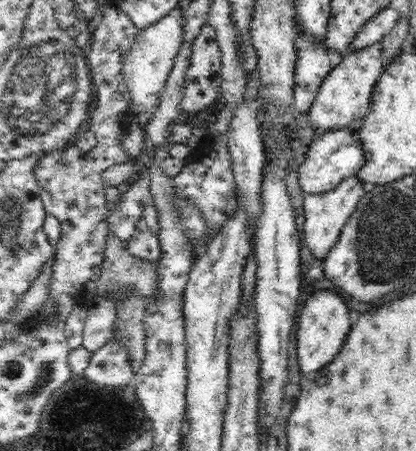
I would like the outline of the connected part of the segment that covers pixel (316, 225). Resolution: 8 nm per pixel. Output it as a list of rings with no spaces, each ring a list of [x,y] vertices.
[[[358,174],[349,176],[342,180],[333,191],[320,194],[306,194],[303,200],[304,214],[304,241],[306,248],[310,249],[310,255],[324,260],[329,255],[330,249],[337,243],[338,236],[346,221],[356,210],[356,205],[360,202],[362,195],[366,191],[366,186]]]

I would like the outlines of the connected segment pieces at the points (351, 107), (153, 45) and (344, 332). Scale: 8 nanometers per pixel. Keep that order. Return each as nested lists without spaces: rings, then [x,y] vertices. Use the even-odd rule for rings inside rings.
[[[380,41],[365,49],[344,54],[342,61],[336,67],[332,67],[329,76],[326,76],[310,108],[309,124],[314,128],[316,135],[346,127],[358,128],[366,113],[370,112],[374,86],[378,83],[384,68]]]
[[[176,7],[152,26],[139,30],[133,43],[123,54],[122,73],[126,89],[130,93],[130,117],[140,127],[149,122],[159,106],[160,96],[174,66],[174,58],[182,44],[182,32],[184,32],[184,15],[182,9]]]
[[[316,290],[296,320],[298,364],[302,374],[310,374],[326,366],[342,348],[350,332],[350,310],[344,300],[330,290]]]

